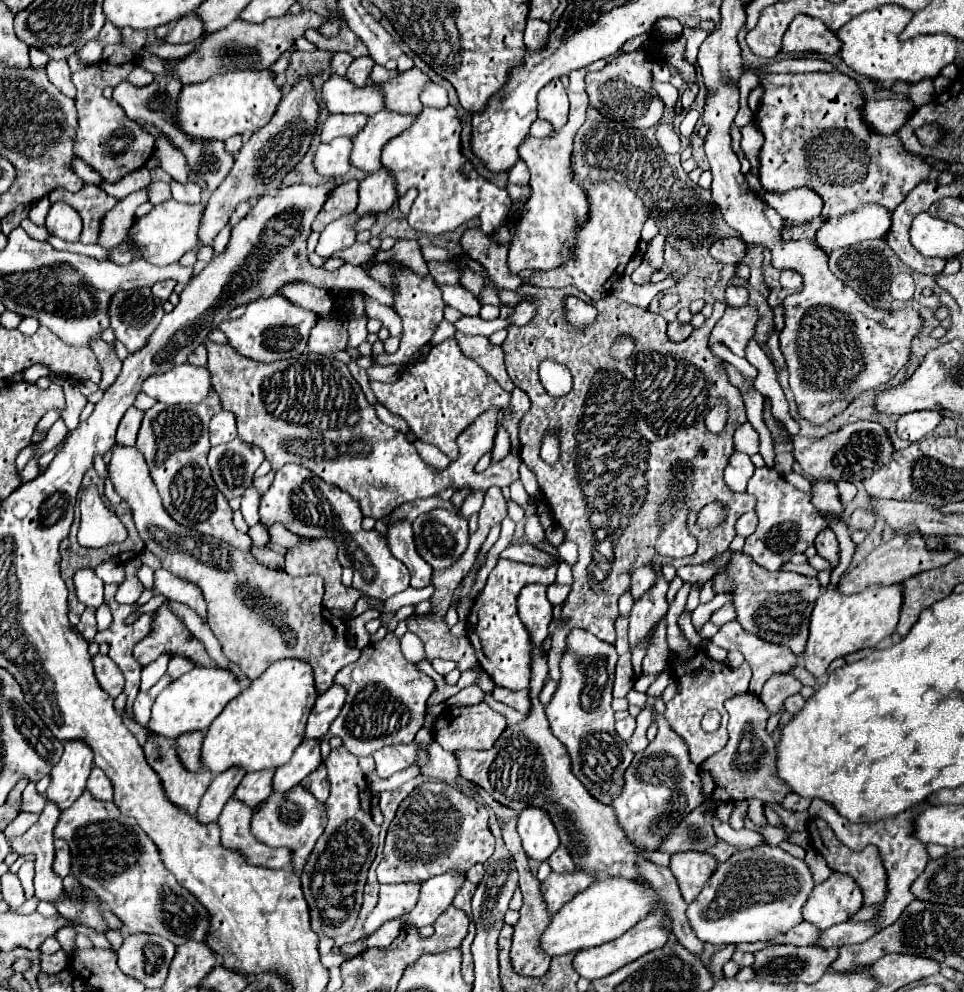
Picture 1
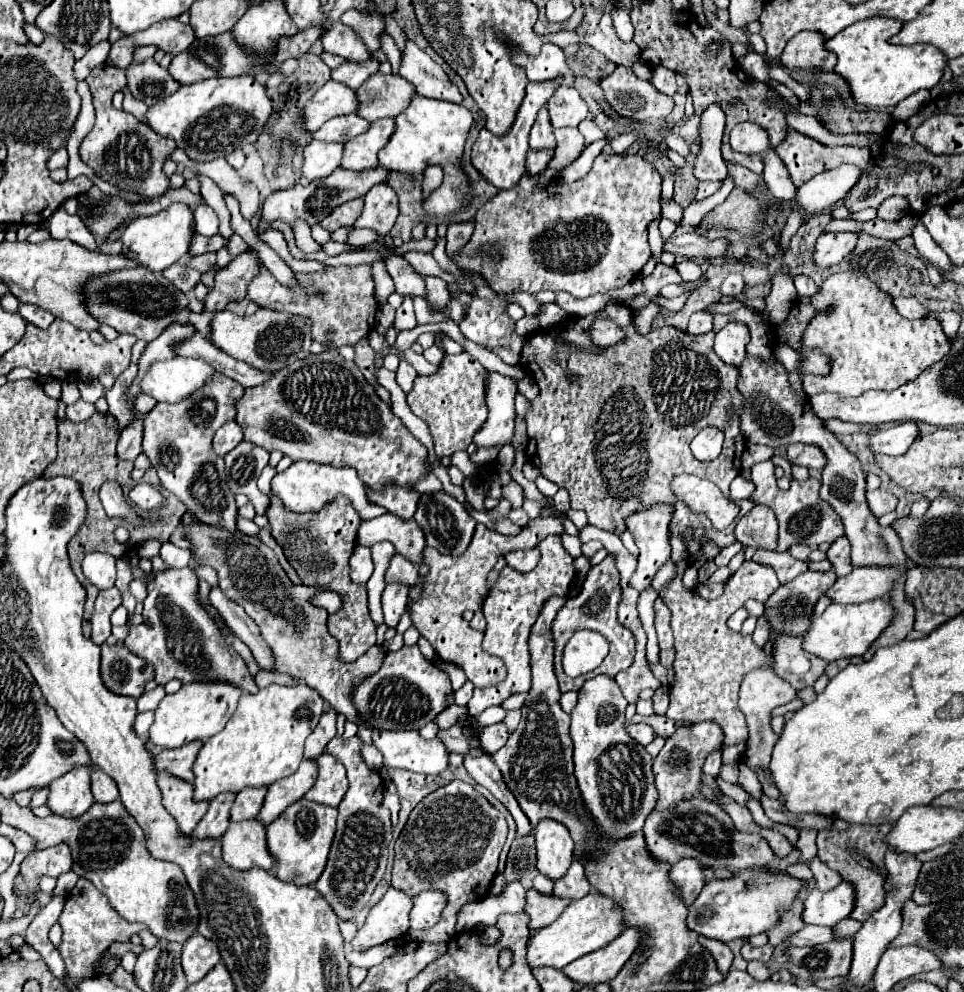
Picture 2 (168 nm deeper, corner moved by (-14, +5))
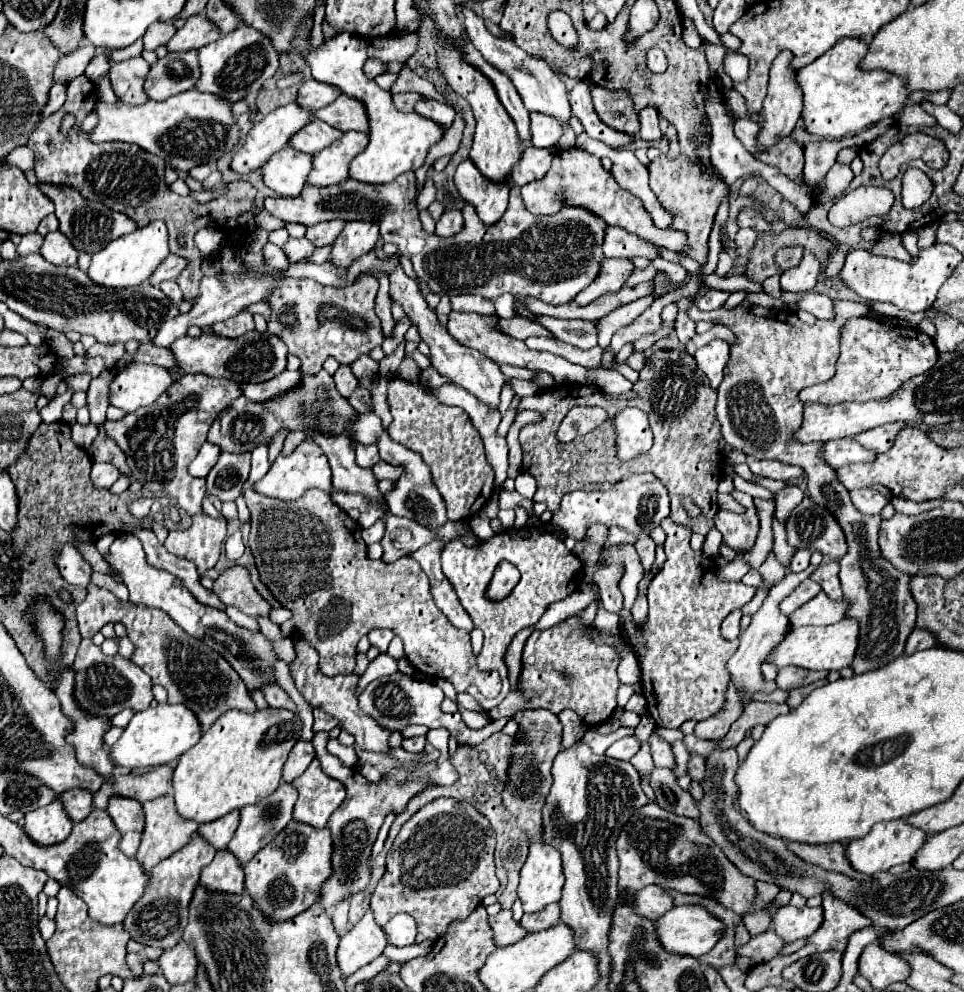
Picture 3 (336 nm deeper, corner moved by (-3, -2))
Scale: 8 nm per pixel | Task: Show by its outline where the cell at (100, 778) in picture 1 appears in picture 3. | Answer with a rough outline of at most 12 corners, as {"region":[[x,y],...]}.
{"region":[[63,792],[61,800],[73,822],[93,810],[93,792]]}

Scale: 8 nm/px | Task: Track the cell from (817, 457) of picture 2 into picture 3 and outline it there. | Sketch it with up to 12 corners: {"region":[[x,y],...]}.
{"region":[[749,460],[755,474],[785,480],[799,478],[801,466],[779,460]]}

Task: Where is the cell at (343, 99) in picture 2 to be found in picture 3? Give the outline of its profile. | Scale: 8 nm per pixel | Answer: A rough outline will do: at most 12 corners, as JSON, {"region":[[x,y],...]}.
{"region":[[287,104],[251,128],[231,168],[261,168],[295,132],[313,120]]}

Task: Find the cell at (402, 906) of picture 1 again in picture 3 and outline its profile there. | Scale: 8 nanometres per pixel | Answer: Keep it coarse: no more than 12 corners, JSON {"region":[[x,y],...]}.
{"region":[[373,910],[339,942],[343,976],[383,954],[385,930]]}

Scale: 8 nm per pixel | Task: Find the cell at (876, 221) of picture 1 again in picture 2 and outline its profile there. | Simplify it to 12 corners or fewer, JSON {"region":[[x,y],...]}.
{"region":[[824,233],[814,245],[816,269],[838,265],[856,233]]}

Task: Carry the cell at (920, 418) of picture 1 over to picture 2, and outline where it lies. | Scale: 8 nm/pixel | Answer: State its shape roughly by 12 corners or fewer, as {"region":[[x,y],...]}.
{"region":[[916,423],[870,435],[874,455],[902,455],[918,435]]}

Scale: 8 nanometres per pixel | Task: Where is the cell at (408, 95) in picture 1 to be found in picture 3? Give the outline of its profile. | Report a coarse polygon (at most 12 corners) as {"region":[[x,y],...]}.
{"region":[[341,94],[317,118],[343,130],[369,132],[367,108]]}

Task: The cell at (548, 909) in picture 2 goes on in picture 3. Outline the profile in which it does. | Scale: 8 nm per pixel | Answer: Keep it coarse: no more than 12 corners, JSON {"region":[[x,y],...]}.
{"region":[[511,910],[491,916],[497,946],[515,944],[529,934]]}

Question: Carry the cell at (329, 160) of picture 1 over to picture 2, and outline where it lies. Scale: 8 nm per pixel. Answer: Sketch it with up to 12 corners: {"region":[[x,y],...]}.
{"region":[[312,139],[304,147],[302,179],[328,177],[340,165],[342,143]]}

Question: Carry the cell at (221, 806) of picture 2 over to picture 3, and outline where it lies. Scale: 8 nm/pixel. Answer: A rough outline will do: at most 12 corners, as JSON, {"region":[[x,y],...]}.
{"region":[[193,834],[151,870],[123,922],[165,950],[181,940],[187,904],[217,850]]}

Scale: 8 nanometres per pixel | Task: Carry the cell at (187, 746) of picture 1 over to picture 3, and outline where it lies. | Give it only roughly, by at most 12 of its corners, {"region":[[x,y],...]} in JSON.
{"region":[[173,766],[145,774],[117,774],[93,798],[93,808],[107,808],[113,794],[139,802],[173,788]]}

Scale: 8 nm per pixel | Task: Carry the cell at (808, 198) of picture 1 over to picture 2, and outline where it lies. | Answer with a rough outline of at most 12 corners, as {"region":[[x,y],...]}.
{"region":[[824,171],[798,187],[796,203],[820,213],[844,199],[862,171]]}

